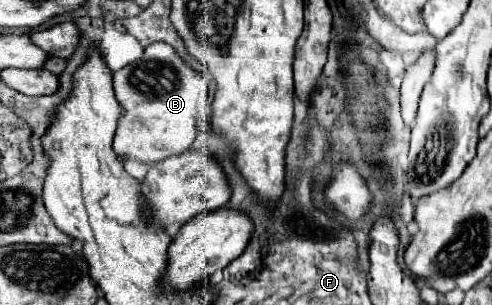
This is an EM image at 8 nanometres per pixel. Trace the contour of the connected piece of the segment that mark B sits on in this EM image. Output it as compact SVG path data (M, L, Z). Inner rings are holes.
M165 42L147 46L143 56L137 62L133 62L113 74L115 96L123 108L123 114L121 114L121 120L117 126L117 134L115 134L115 142L113 142L115 152L121 158L133 158L137 162L155 164L169 156L177 156L177 154L183 154L185 150L189 150L197 138L197 122L199 122L197 102L201 96L203 82L205 82L205 78L201 76L201 72L191 68L189 64L185 64L181 60L181 56L177 56L173 46L169 46Z

